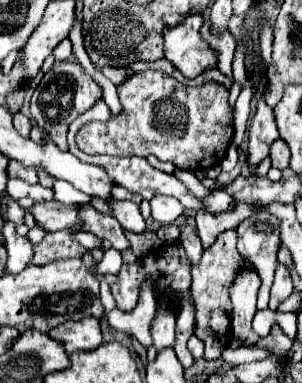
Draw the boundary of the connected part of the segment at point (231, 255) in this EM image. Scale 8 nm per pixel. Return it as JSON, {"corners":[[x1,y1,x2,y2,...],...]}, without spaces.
{"corners":[[235,229,227,230,217,237,217,242,203,252,201,260,191,266,191,294,195,300,195,336,205,342,205,360,219,360,221,348,227,346,227,314,233,312,229,300,229,286,237,278,241,270,249,264,241,257,236,249,237,233]]}

